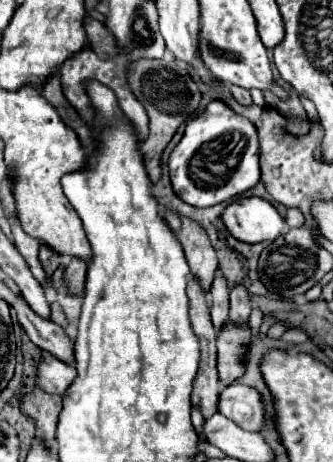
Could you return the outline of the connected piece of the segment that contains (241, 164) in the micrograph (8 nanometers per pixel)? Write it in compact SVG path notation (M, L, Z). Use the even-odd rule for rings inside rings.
M222 101L208 103L206 111L186 125L184 137L168 157L174 193L192 207L212 207L252 189L260 181L256 127L232 113Z

